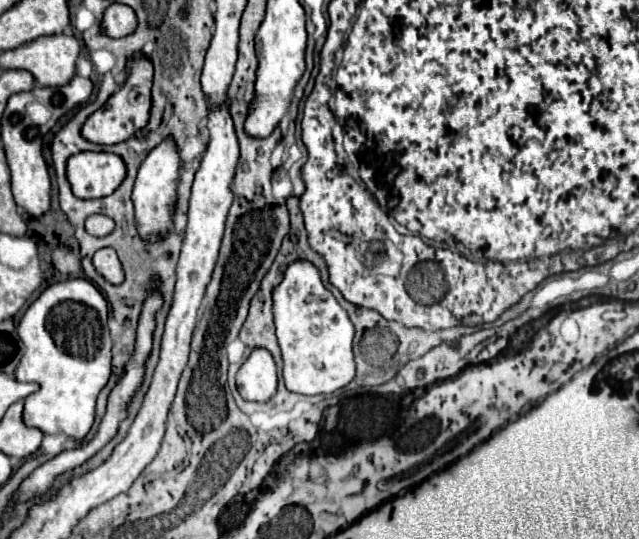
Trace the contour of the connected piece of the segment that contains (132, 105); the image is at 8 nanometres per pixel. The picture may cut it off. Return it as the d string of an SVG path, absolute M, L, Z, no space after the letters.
M136 57L128 69L126 83L106 101L102 109L98 109L86 119L82 135L98 145L114 145L130 139L136 131L144 129L150 119L150 109L152 109L150 87L152 87L152 63L146 57Z

